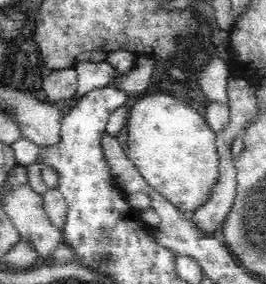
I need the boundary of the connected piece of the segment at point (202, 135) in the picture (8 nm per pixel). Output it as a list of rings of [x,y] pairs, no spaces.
[[[162,90],[145,92],[130,107],[127,126],[127,140],[123,141],[124,153],[134,164],[139,174],[157,192],[160,192],[180,211],[195,212],[211,198],[221,176],[220,156],[216,147],[216,133],[205,121],[204,111],[197,111],[186,105],[180,98],[169,96]]]

